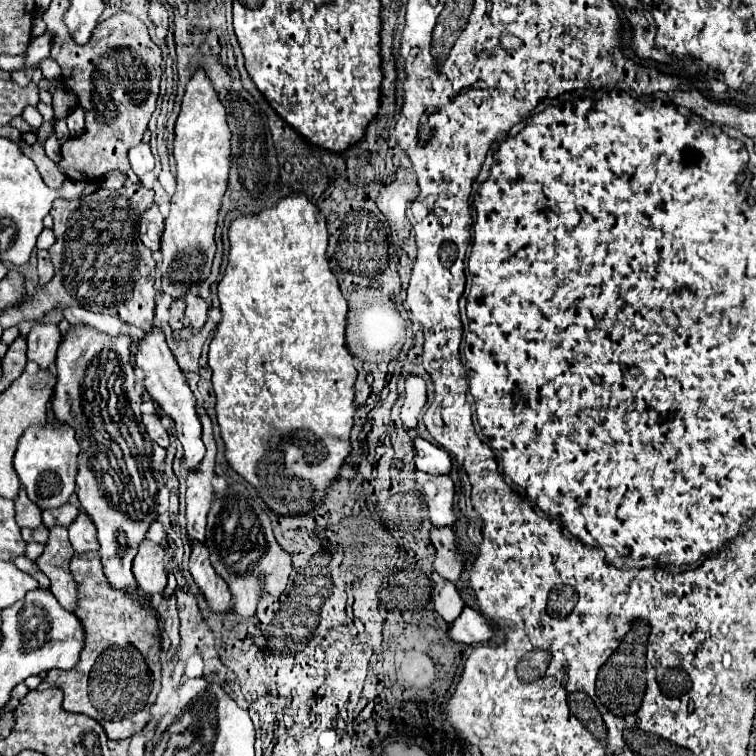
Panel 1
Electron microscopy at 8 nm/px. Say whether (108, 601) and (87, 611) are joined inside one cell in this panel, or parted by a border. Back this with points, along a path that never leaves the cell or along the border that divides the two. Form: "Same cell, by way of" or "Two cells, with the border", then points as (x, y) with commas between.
Same cell, by way of (97, 604)

